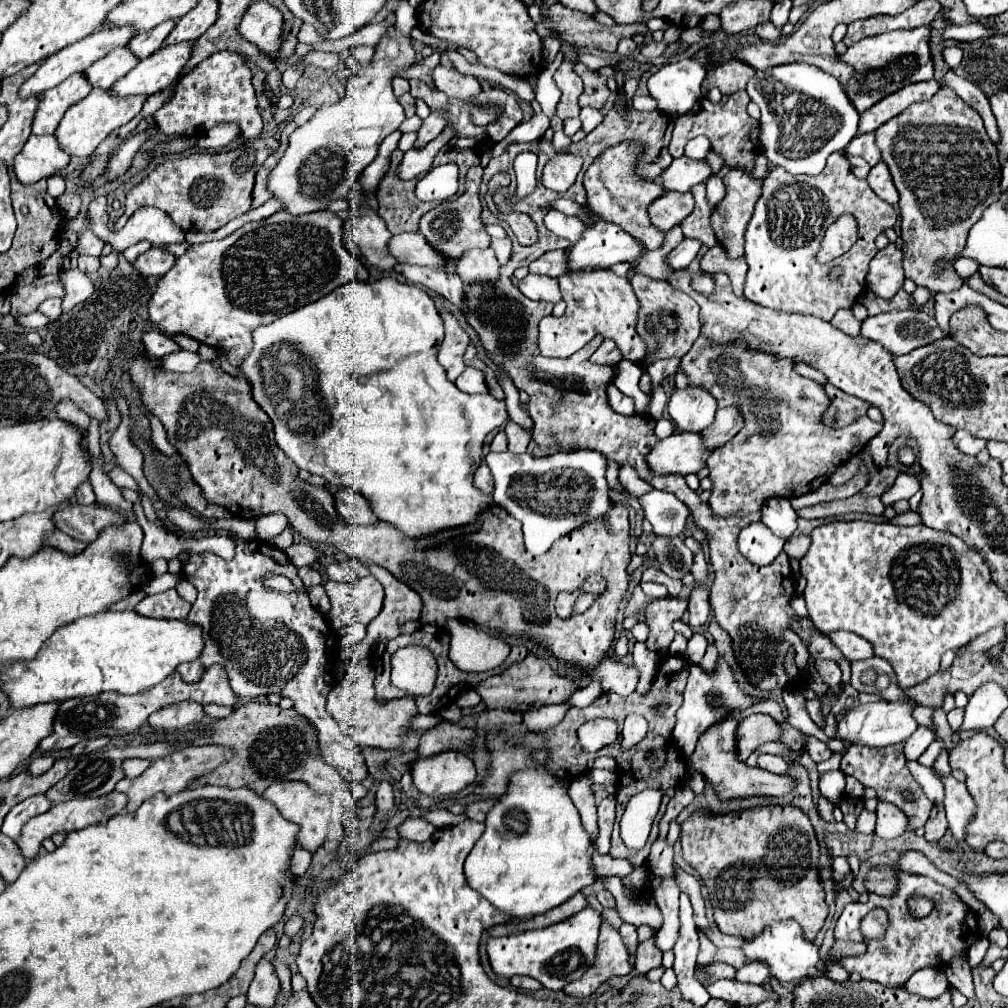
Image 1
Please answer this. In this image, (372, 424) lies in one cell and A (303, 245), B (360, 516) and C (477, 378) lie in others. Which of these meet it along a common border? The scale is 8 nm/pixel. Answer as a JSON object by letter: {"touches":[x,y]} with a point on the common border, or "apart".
{"A":{"touches":[301,307]},"B":{"touches":[363,496]},"C":{"touches":[466,392]}}

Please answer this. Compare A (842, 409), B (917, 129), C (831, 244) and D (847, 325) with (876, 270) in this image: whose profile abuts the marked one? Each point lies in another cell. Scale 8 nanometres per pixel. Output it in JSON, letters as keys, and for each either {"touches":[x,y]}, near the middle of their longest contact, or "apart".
{"A":"apart","B":{"touches":[902,264]},"C":"apart","D":"apart"}

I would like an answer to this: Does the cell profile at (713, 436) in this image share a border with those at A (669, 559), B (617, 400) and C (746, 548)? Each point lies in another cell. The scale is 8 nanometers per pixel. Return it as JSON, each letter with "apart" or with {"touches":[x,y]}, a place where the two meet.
{"A":"apart","B":"apart","C":"apart"}

